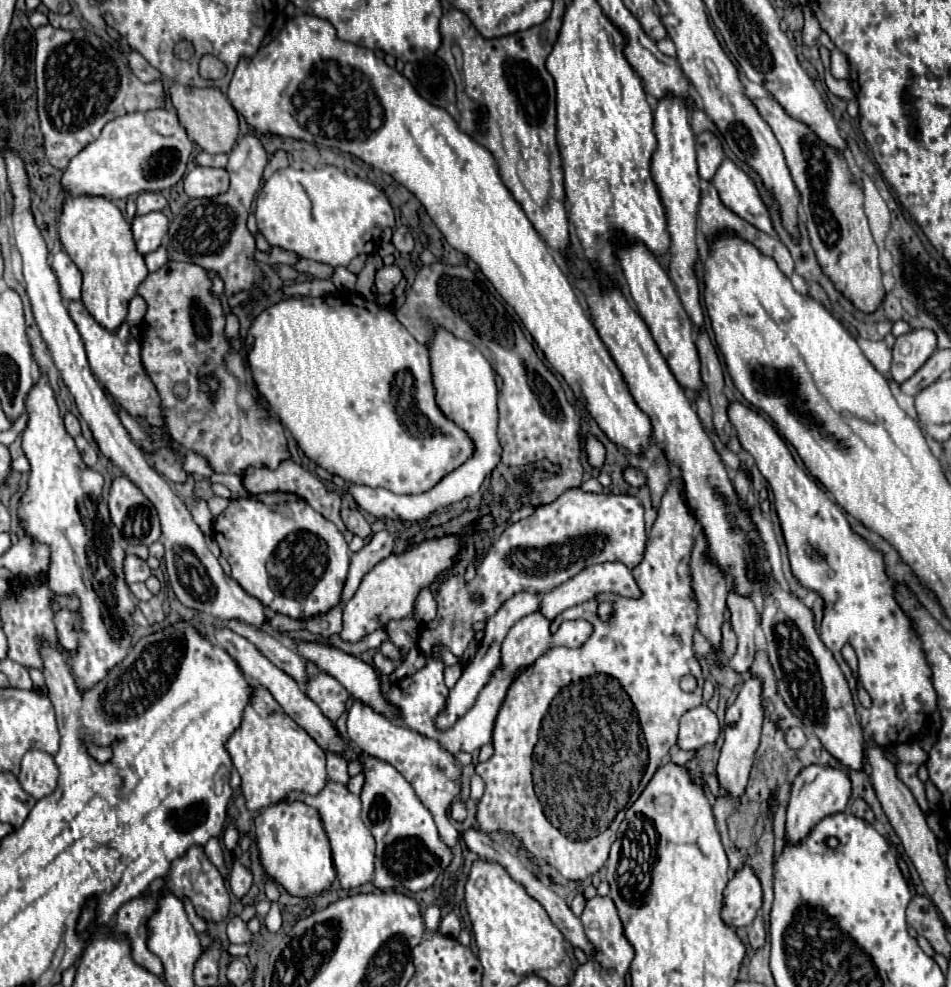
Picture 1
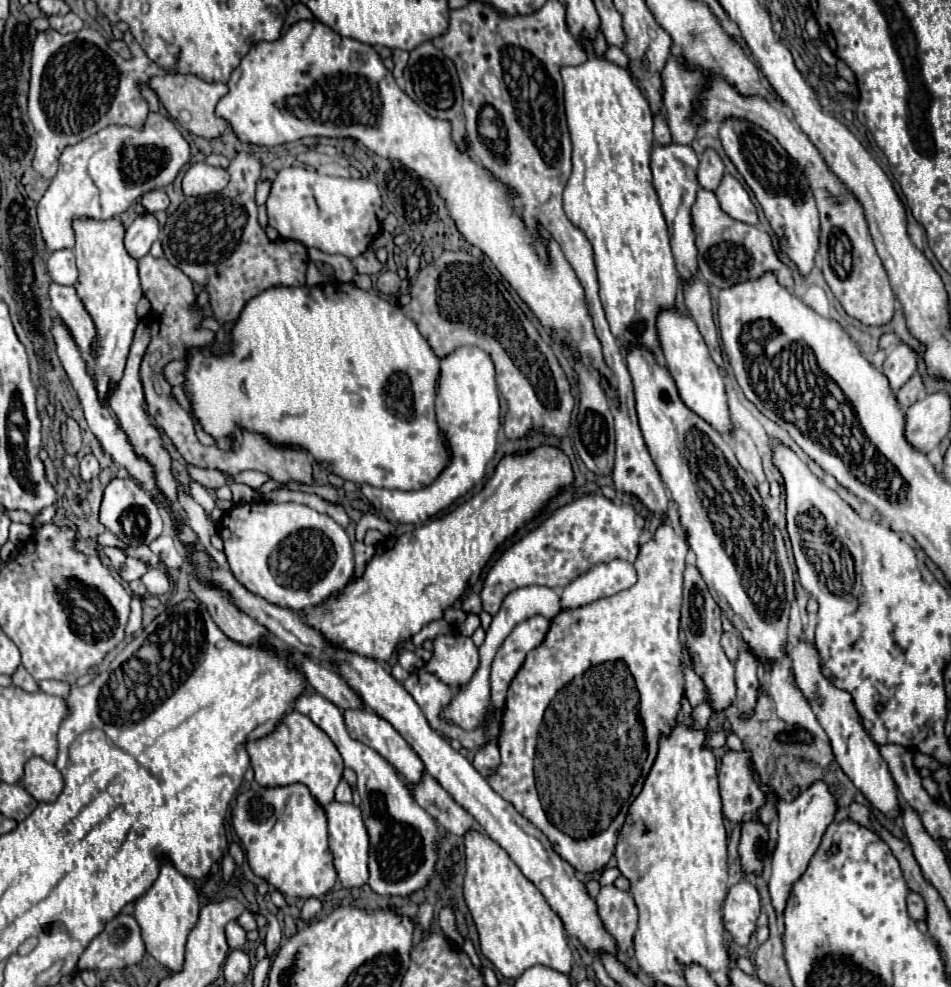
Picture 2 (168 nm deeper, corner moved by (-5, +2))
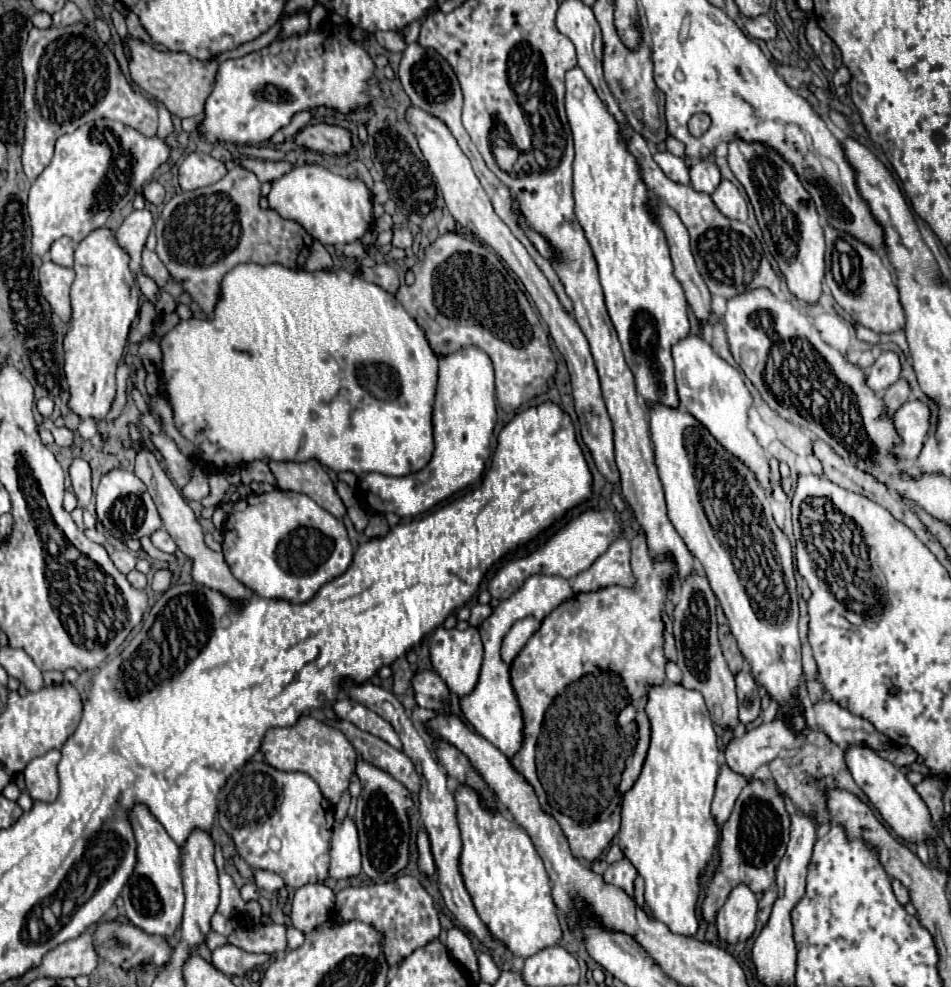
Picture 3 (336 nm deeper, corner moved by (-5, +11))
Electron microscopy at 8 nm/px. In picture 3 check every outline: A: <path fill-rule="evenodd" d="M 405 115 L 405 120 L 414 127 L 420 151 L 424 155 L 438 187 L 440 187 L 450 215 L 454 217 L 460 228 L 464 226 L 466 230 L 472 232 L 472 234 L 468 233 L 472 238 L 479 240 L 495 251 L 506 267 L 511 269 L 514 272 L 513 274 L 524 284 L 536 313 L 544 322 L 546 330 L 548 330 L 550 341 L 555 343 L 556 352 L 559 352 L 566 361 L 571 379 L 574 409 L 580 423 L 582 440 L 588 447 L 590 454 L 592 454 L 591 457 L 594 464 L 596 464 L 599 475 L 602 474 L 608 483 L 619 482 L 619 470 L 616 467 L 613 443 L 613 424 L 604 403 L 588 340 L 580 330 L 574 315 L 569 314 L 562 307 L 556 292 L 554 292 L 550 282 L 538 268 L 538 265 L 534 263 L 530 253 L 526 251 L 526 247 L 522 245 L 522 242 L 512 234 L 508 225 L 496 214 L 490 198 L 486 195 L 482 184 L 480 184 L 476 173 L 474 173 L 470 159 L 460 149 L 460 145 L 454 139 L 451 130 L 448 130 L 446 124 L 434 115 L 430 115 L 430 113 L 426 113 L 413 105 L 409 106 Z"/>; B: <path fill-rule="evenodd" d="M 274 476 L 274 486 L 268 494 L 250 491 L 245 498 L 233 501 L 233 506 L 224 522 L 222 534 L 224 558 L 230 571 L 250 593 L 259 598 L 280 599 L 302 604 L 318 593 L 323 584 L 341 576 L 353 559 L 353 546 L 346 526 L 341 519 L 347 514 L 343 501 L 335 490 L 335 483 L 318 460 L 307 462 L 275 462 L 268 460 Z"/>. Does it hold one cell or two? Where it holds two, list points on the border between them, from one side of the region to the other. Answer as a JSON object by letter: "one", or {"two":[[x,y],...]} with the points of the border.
{"A":"one","B":{"two":[[272,487],[305,493],[340,519]]}}

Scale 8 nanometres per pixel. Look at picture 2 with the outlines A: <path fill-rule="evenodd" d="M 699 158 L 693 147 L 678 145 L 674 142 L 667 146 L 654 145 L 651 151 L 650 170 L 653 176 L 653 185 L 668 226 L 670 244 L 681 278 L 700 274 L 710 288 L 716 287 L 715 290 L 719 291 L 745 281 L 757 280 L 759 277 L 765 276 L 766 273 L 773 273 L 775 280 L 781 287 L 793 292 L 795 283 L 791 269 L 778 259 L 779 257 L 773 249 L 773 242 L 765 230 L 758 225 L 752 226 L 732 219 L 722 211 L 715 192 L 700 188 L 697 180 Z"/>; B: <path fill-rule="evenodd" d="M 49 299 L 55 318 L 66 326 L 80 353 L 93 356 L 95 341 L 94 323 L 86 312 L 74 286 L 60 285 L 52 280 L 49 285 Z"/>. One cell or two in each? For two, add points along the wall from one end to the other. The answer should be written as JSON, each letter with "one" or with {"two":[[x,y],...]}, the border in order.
{"A":{"two":[[699,187],[690,206],[690,224],[693,228],[697,250],[696,266],[699,273]]},"B":"one"}

